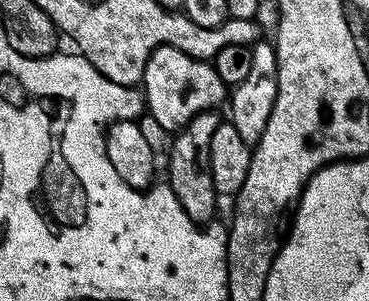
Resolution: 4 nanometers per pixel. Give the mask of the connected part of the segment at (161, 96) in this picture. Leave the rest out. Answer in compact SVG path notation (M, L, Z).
M162 45L152 53L141 88L148 114L169 131L183 129L196 115L217 110L217 105L228 97L227 85L216 75L209 60L193 57L171 45Z

